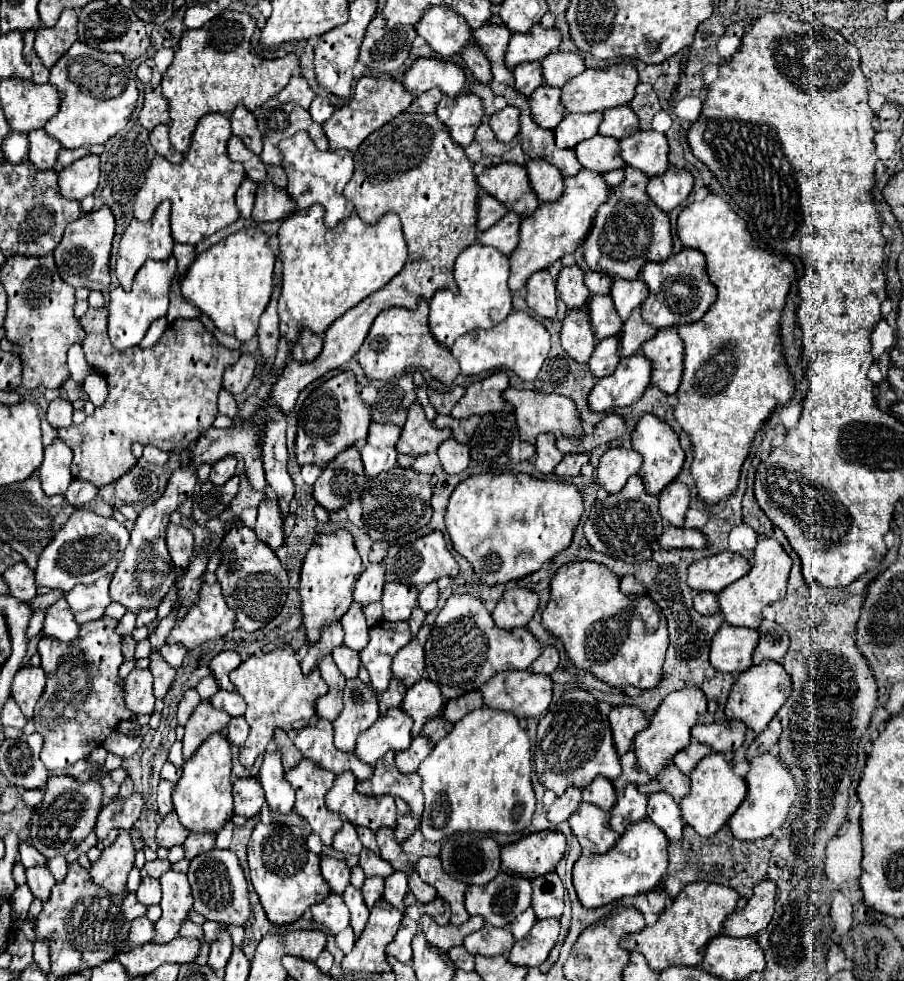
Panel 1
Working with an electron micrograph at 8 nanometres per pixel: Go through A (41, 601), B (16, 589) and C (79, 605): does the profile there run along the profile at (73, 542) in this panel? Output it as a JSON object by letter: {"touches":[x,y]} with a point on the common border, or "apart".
{"A":{"touches":[59,589]},"B":{"touches":[35,579]},"C":{"touches":[88,583]}}

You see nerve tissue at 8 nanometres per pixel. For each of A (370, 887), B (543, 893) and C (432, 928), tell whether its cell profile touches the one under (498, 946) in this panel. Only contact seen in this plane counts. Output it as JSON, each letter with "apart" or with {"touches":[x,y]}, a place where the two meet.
{"A":"apart","B":"apart","C":{"touches":[472,931]}}

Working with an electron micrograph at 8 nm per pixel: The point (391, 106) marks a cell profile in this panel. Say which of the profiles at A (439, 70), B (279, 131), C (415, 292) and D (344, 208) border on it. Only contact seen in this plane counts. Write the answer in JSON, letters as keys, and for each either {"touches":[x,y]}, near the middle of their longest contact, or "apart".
{"A":{"touches":[405,88]},"B":{"touches":[325,135]},"C":{"touches":[378,128]},"D":{"touches":[340,148]}}

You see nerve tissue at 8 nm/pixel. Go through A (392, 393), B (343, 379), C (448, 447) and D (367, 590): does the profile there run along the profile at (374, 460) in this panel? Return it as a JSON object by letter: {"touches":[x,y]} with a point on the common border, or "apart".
{"A":{"touches":[387,422]},"B":{"touches":[367,435]},"C":"apart","D":"apart"}

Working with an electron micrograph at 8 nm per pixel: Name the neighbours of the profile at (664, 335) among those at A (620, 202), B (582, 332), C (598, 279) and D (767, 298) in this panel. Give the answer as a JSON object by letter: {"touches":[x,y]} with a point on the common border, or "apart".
{"A":"apart","B":"apart","C":"apart","D":{"touches":[681,360]}}

